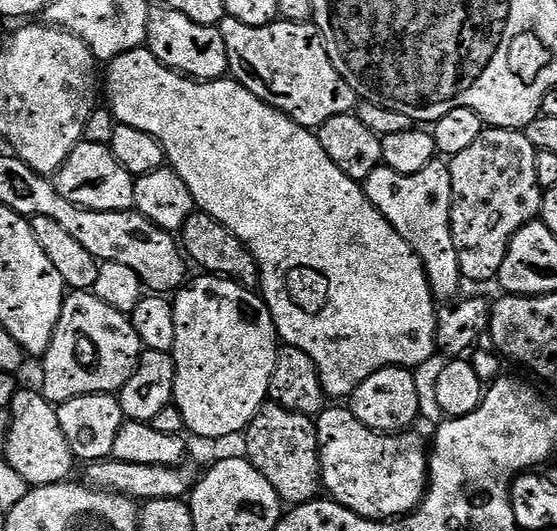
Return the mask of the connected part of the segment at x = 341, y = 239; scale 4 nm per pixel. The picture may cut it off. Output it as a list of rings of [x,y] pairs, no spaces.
[[[138,49],[136,51],[128,51],[123,53],[119,57],[108,60],[107,67],[109,72],[104,72],[103,75],[103,95],[107,100],[107,106],[112,111],[113,116],[116,117],[118,123],[123,125],[131,125],[131,129],[143,129],[143,133],[151,133],[151,137],[155,137],[155,141],[159,141],[159,145],[163,145],[165,150],[165,158],[168,166],[179,173],[179,177],[183,177],[183,181],[187,185],[187,189],[191,189],[191,197],[194,204],[200,210],[208,213],[211,217],[215,217],[215,221],[219,221],[224,227],[231,233],[235,233],[235,237],[239,237],[239,241],[245,243],[245,248],[252,253],[257,262],[257,274],[259,276],[259,294],[264,299],[266,305],[269,306],[269,312],[273,318],[273,323],[277,326],[277,334],[288,346],[298,347],[303,349],[303,353],[307,353],[307,357],[311,357],[311,361],[315,361],[317,371],[321,375],[321,384],[325,390],[326,396],[335,398],[334,400],[341,401],[346,397],[353,394],[353,390],[356,389],[363,381],[367,381],[367,377],[371,377],[371,373],[375,373],[379,369],[384,367],[404,367],[406,369],[417,369],[420,363],[428,361],[432,355],[435,355],[437,351],[437,312],[439,310],[438,304],[433,297],[433,290],[429,287],[429,279],[425,275],[425,267],[421,264],[421,259],[413,250],[411,245],[407,245],[407,241],[403,241],[403,237],[399,237],[399,233],[396,229],[389,224],[383,217],[383,213],[379,213],[379,209],[375,209],[375,205],[371,205],[371,201],[365,195],[364,186],[358,180],[347,177],[347,173],[343,173],[343,169],[339,169],[339,165],[335,165],[335,161],[331,161],[331,157],[327,157],[327,153],[323,153],[323,145],[319,145],[316,134],[310,128],[299,125],[295,121],[291,121],[291,117],[287,117],[279,109],[275,109],[271,105],[267,105],[259,97],[255,97],[255,93],[251,93],[251,89],[247,89],[242,83],[237,82],[232,77],[226,77],[224,79],[206,79],[204,81],[199,79],[191,79],[188,75],[181,75],[177,71],[173,71],[170,67],[164,67],[162,63],[155,58],[147,49]]]

